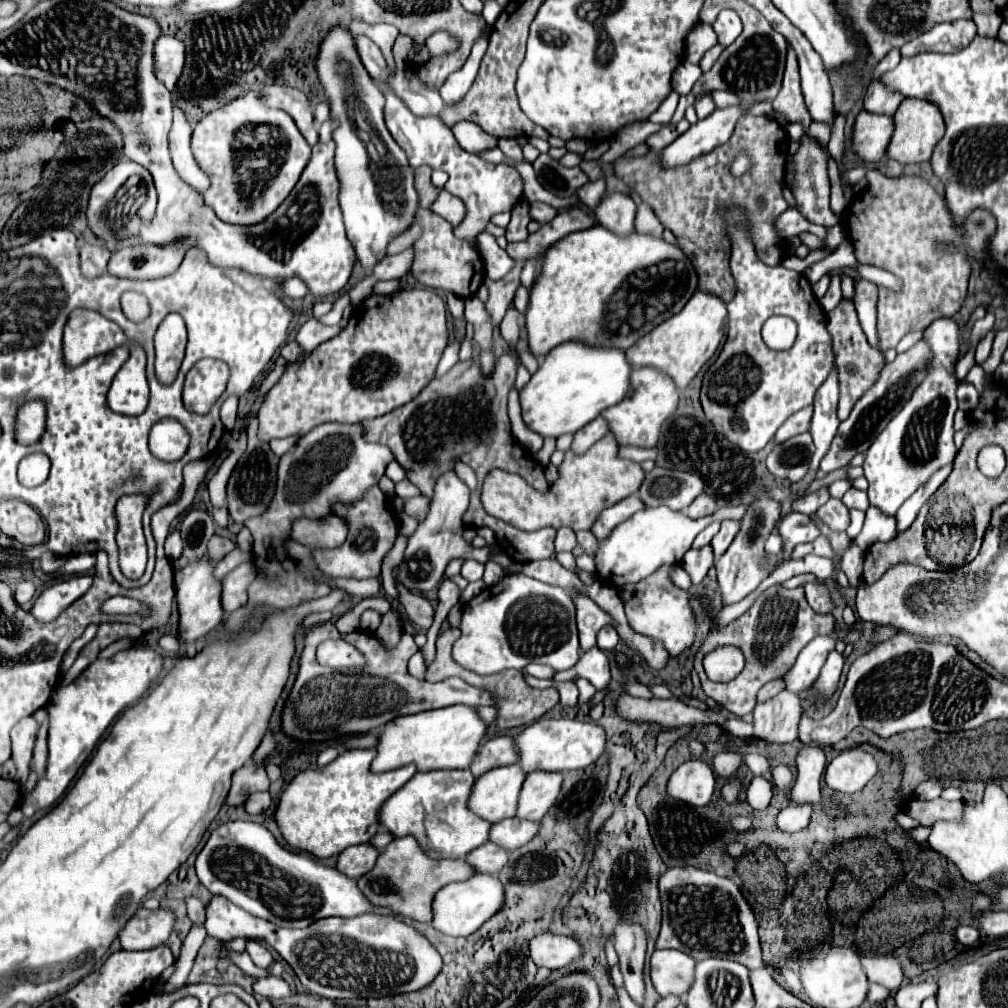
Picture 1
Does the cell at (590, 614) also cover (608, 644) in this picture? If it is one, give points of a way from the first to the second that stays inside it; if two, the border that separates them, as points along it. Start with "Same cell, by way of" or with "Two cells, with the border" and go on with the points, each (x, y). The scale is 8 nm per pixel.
Two cells, with the border (597, 647), (598, 632), (604, 626), (615, 625)

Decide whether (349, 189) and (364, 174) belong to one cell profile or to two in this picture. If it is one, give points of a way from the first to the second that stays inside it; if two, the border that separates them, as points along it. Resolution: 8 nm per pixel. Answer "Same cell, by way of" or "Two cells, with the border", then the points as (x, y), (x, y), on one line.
Same cell, by way of (356, 182)

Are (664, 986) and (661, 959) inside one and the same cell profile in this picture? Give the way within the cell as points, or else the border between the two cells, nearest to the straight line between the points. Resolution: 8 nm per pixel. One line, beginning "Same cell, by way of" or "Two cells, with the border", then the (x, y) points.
Same cell, by way of (664, 973)

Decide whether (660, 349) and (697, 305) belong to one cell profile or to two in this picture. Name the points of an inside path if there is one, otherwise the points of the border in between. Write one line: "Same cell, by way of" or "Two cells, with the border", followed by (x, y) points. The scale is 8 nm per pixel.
Same cell, by way of (679, 328)

